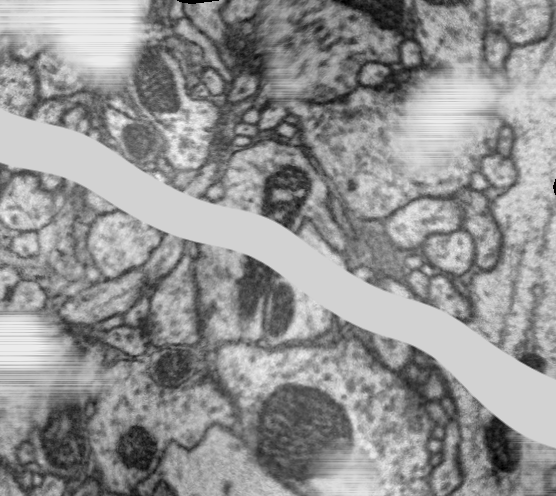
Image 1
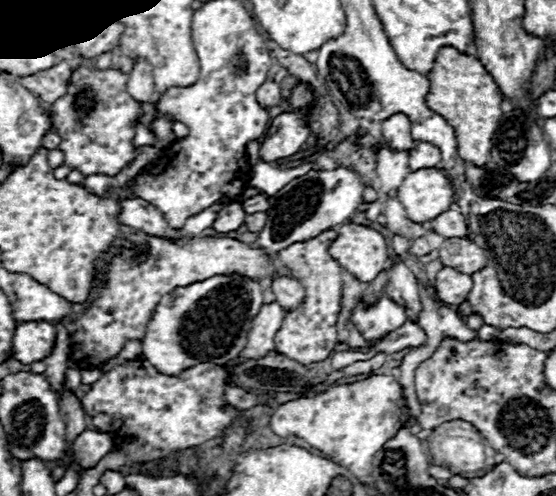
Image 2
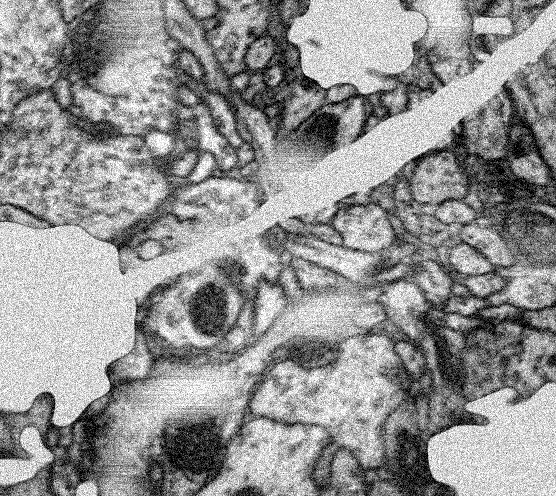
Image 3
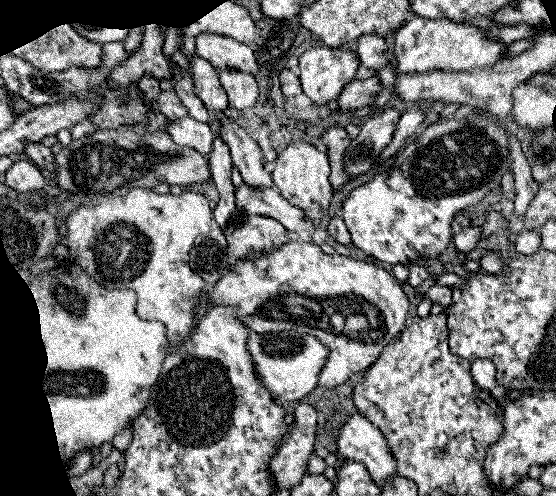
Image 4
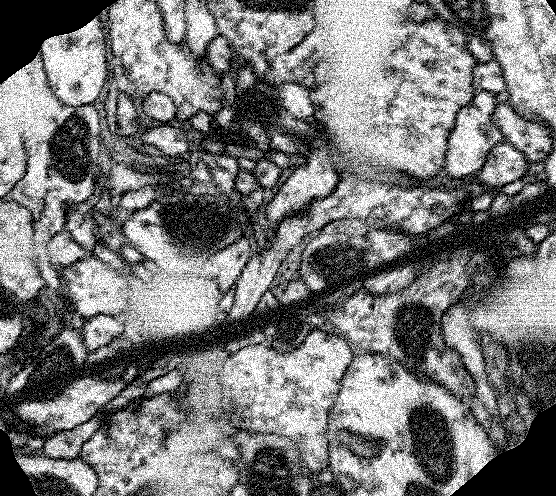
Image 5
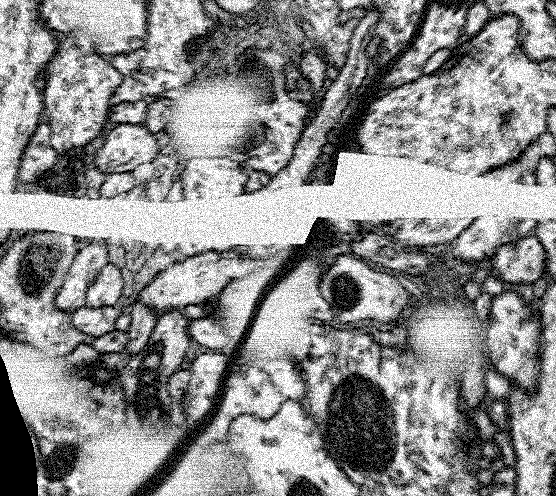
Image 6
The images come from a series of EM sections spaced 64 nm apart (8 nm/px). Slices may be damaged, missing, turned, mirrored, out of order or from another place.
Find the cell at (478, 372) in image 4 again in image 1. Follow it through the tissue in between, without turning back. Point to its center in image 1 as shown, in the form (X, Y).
(372, 75)

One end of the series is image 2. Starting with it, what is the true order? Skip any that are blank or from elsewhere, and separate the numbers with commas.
2, 5, 3, 6, 1, 4

